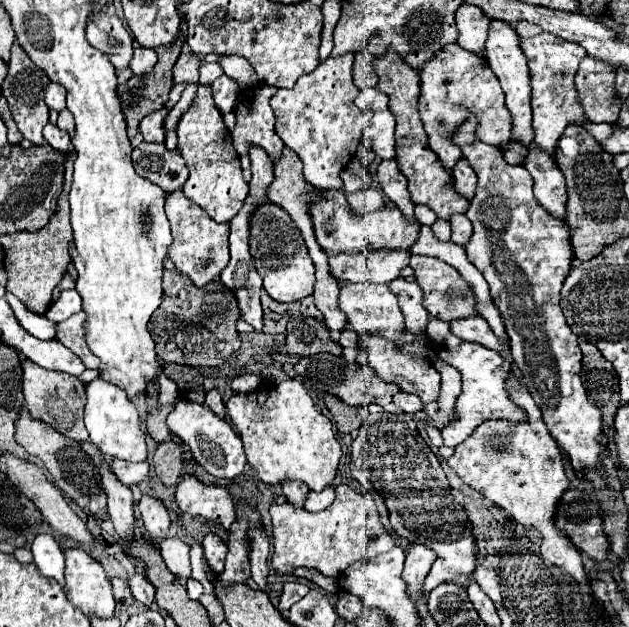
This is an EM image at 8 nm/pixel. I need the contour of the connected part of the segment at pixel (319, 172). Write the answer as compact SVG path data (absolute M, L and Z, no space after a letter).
M342 55L342 57L328 57L328 59L320 61L312 73L302 75L296 81L294 89L278 89L278 93L270 101L274 115L276 115L276 133L282 135L284 145L288 149L294 149L294 153L302 159L304 179L320 189L342 187L340 173L354 159L360 139L364 135L364 129L370 123L370 115L364 115L362 111L358 111L358 107L354 103L354 97L360 91L352 79L352 59L354 59L352 55Z

